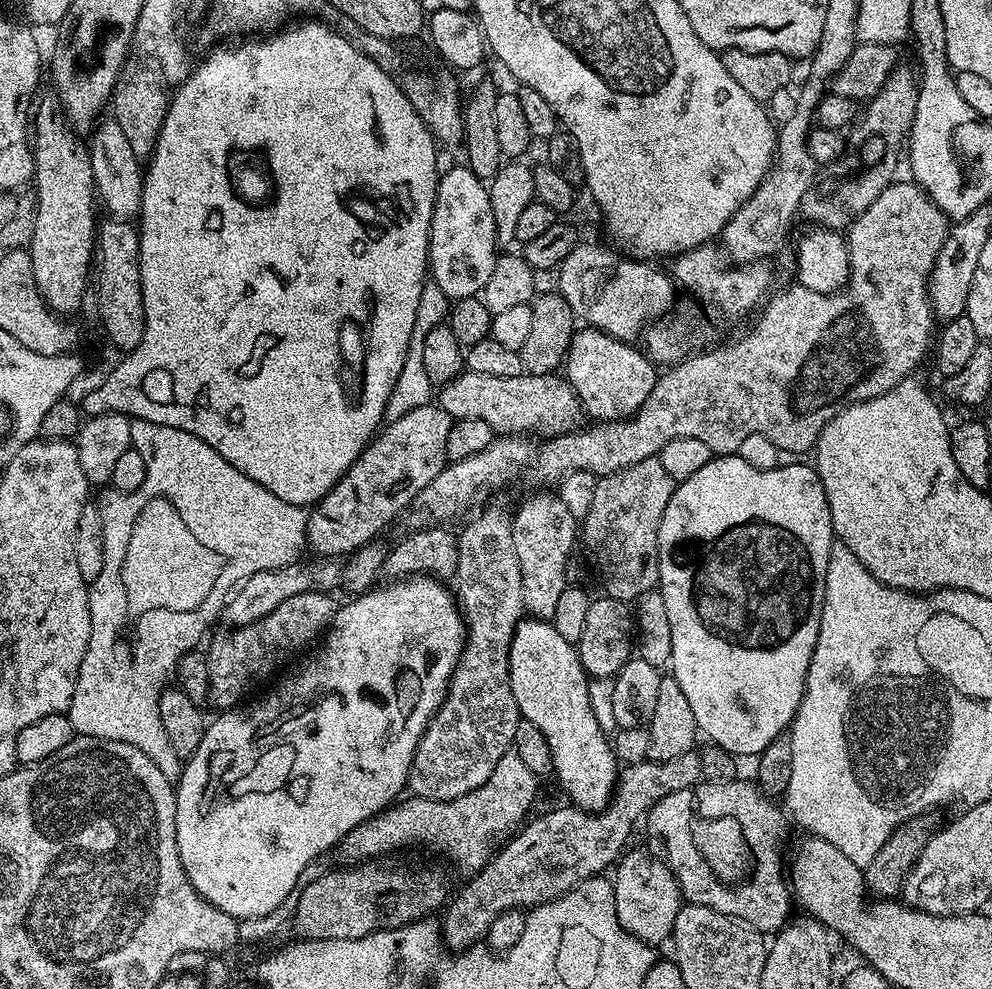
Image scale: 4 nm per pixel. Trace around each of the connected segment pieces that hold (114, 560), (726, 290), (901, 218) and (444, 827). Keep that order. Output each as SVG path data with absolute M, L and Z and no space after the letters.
M133 419L130 438L132 447L145 459L146 478L140 488L133 492L120 492L116 488L109 487L104 490L108 492L102 493L100 500L98 499L104 531L104 561L102 574L98 574L98 578L90 584L88 605L92 619L92 633L90 642L86 646L86 658L82 658L72 705L68 707L66 715L79 735L97 736L103 740L117 740L132 744L138 750L142 750L142 754L146 754L146 758L150 758L150 762L154 762L154 766L158 766L158 770L162 770L162 774L166 774L168 780L175 782L180 779L182 762L174 754L174 746L170 746L170 738L166 738L166 730L162 730L158 712L160 695L165 688L169 687L171 680L168 679L176 676L176 668L181 658L199 645L196 643L203 638L204 631L223 613L224 602L233 589L243 584L246 578L262 570L274 570L287 564L295 564L305 555L308 543L308 512L301 505L282 502L282 498L270 494L266 486L254 482L254 478L246 478L242 470L234 470L234 466L230 466L230 462L226 462L226 458L222 458L218 450L206 446L202 438L194 438L194 434L186 430L174 426L158 426L158 422Z
M707 242L691 248L689 252L680 253L671 261L670 275L681 289L689 288L692 291L706 319L717 320L720 324L732 324L765 299L764 291L772 282L771 263L767 259L750 261L748 264L732 263L725 249L715 246L715 243Z
M893 182L889 188L882 190L882 194L878 194L878 198L874 198L874 202L870 202L870 206L865 212L847 229L848 283L839 292L815 292L814 290L806 290L806 286L802 286L799 282L792 282L792 285L785 292L778 293L772 301L769 299L763 305L763 308L765 307L764 313L757 318L756 325L745 336L740 336L737 340L722 345L721 348L712 348L709 352L697 351L687 360L681 360L680 363L661 371L654 382L654 390L650 394L650 398L646 398L646 402L642 402L640 409L627 420L596 422L591 425L593 428L589 432L577 430L575 432L564 432L561 436L547 437L543 441L544 445L541 448L539 445L534 452L534 469L536 468L537 478L544 483L541 485L555 485L572 472L592 472L598 478L608 476L626 466L634 466L634 462L642 462L651 456L659 457L662 446L666 446L666 442L674 442L674 438L698 438L702 442L706 442L706 446L710 446L713 454L722 456L739 453L740 447L752 435L765 436L774 447L781 448L784 452L811 453L815 449L822 430L842 409L847 408L849 404L878 398L889 392L898 382L909 379L915 373L912 371L923 362L924 355L927 352L929 355L934 344L934 328L932 332L934 313L932 302L928 299L928 279L932 276L932 271L936 265L938 250L942 250L942 242L946 242L948 237L950 220L917 183L900 183Z
M510 750L502 754L494 774L490 774L478 790L453 800L427 800L409 795L408 800L401 799L372 819L354 826L350 834L340 839L338 853L344 859L341 861L355 866L391 857L388 855L399 848L421 844L432 852L441 852L454 867L475 874L487 866L505 837L515 833L529 819L528 811L536 800L536 784L537 776L530 774L522 758Z

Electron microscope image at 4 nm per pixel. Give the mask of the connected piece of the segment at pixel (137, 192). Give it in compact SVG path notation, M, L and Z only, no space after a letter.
M104 118L93 127L88 157L92 163L92 182L96 195L99 203L108 207L107 215L117 220L131 221L140 210L145 169L142 161L134 156L129 140L116 120Z

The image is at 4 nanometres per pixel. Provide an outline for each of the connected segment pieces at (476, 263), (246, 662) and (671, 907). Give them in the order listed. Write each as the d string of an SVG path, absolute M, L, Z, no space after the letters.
M456 164L439 175L436 183L435 205L432 208L431 230L428 238L428 260L431 281L436 283L448 299L457 301L479 295L496 265L498 245L497 226L491 209L487 185L466 164Z
M327 592L294 594L294 598L286 598L286 602L278 606L278 610L270 610L270 614L258 618L258 622L250 622L241 628L228 628L218 633L213 638L212 645L206 648L210 670L208 694L211 703L216 703L220 710L237 707L253 695L251 692L263 680L271 681L277 675L275 672L295 652L302 651L315 636L323 637L336 616L338 600L334 597L335 595Z
M630 851L620 856L614 868L616 876L612 889L618 922L643 944L659 946L671 937L674 918L678 918L678 910L682 906L680 883L663 859L655 860L648 852Z

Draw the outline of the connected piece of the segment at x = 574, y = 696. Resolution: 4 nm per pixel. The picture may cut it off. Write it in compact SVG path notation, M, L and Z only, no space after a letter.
M525 618L520 621L520 625L514 630L514 638L510 646L510 690L514 690L514 702L518 702L518 710L521 717L530 722L534 722L534 726L538 726L538 730L542 730L542 734L546 738L546 742L550 746L550 754L554 758L554 780L564 787L564 792L569 796L567 798L575 807L582 808L587 812L601 812L604 810L612 798L616 789L618 775L618 761L616 755L612 752L612 742L609 733L602 730L602 726L598 726L598 718L594 718L594 710L590 706L590 690L588 689L589 675L584 671L582 662L580 661L580 653L577 645L566 642L566 638L562 638L562 634L558 634L558 630L554 630L554 626L547 620L538 620L535 618Z

